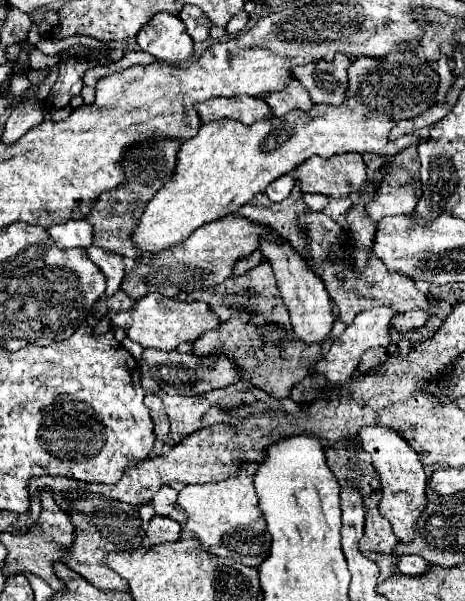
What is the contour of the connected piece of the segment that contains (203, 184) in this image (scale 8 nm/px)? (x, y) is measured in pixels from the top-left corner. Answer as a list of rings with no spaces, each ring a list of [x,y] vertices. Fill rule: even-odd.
[[[398,45],[398,49],[380,59],[352,59],[352,63],[348,65],[346,101],[342,105],[314,105],[312,111],[290,111],[284,117],[268,117],[254,125],[236,123],[234,119],[218,119],[216,123],[200,125],[198,135],[182,143],[172,181],[166,183],[164,189],[160,189],[146,205],[146,213],[142,215],[140,225],[134,233],[134,243],[142,253],[158,253],[164,247],[172,247],[186,239],[200,225],[236,213],[244,203],[248,203],[248,199],[252,199],[256,193],[262,193],[274,179],[286,173],[294,173],[294,169],[312,155],[320,155],[326,159],[336,153],[356,151],[360,155],[378,153],[384,157],[394,157],[402,149],[422,143],[424,139],[418,135],[404,135],[396,141],[390,141],[388,133],[400,119],[416,117],[432,107],[436,103],[438,85],[440,77],[434,63],[420,61],[414,49],[402,51]]]

